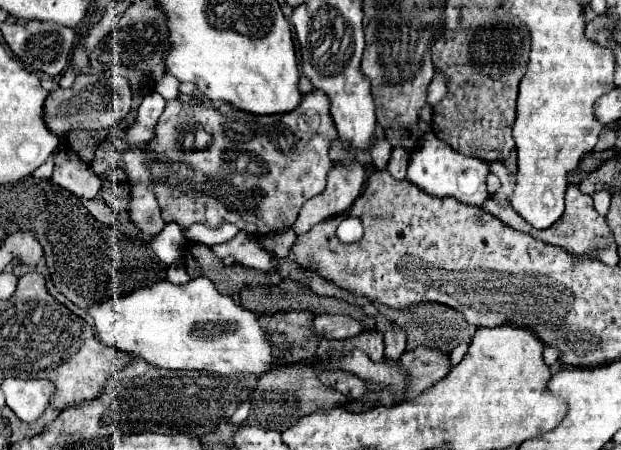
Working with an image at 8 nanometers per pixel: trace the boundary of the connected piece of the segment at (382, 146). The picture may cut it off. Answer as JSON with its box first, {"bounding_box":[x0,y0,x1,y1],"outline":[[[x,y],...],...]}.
{"bounding_box":[371,137,391,169],"outline":[[[377,137],[373,147],[371,147],[371,157],[373,157],[373,163],[377,169],[385,169],[387,167],[387,161],[389,161],[389,155],[391,155],[391,143],[385,139],[385,137]]]}

